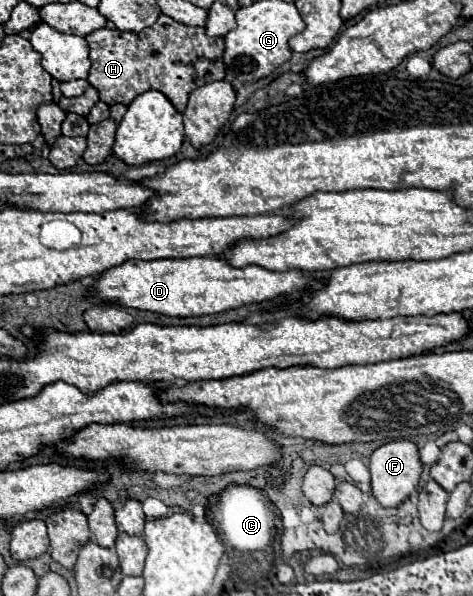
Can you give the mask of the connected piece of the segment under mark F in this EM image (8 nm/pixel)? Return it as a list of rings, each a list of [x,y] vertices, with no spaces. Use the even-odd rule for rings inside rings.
[[[395,440],[395,442],[387,442],[387,444],[379,446],[371,454],[371,466],[369,468],[371,468],[373,496],[379,500],[381,506],[393,508],[393,506],[403,502],[405,498],[409,498],[417,490],[423,464],[419,460],[419,452],[417,452],[417,446],[413,442],[409,442],[409,440]]]

